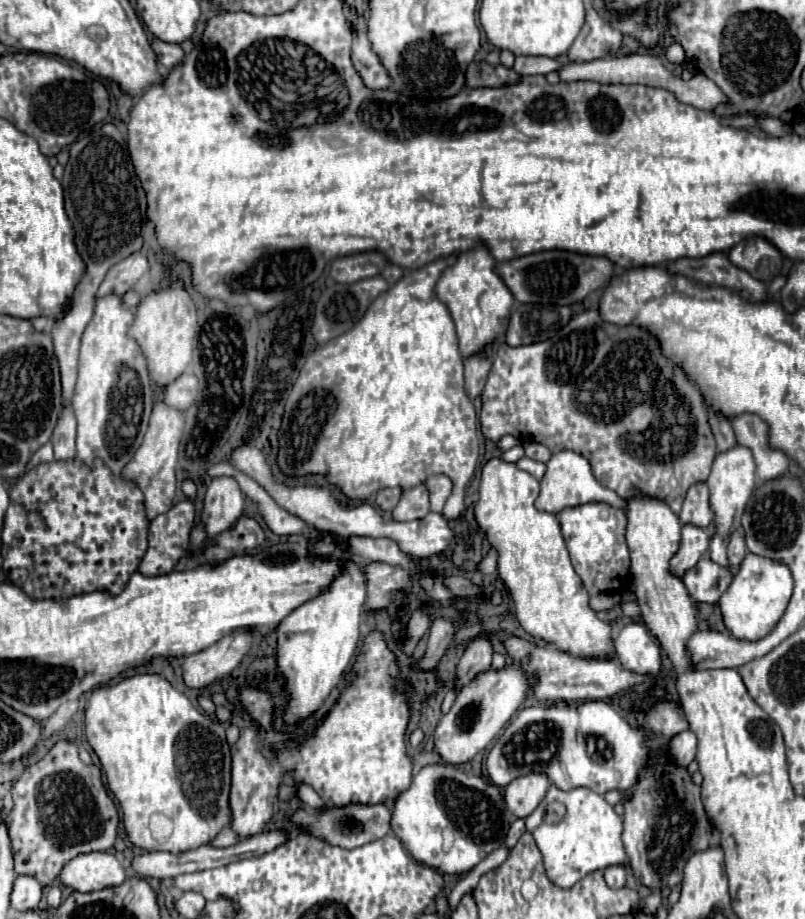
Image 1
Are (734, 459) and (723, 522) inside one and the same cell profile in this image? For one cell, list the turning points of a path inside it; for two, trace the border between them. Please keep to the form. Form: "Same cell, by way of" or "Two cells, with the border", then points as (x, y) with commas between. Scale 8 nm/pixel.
Same cell, by way of (726, 478), (723, 505)

